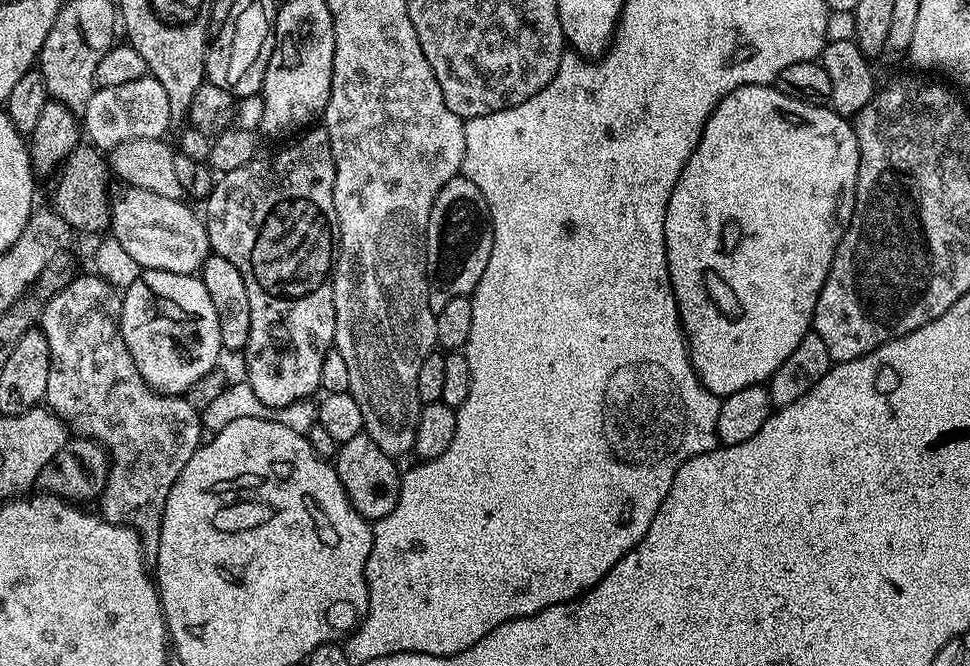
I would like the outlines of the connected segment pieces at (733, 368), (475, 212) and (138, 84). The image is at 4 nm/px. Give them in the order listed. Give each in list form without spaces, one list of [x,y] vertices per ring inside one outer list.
[[[767,84],[742,86],[738,90],[726,94],[722,98],[722,102],[718,102],[718,106],[710,114],[710,118],[702,130],[702,138],[698,142],[696,149],[690,154],[690,158],[686,162],[686,166],[682,170],[682,174],[678,178],[674,190],[670,194],[670,202],[666,206],[664,237],[666,238],[666,258],[668,259],[668,269],[670,270],[670,282],[672,283],[672,289],[674,290],[676,305],[680,311],[680,322],[684,325],[684,335],[688,342],[688,354],[692,358],[692,365],[694,366],[696,376],[699,378],[701,386],[706,390],[710,390],[715,396],[723,398],[730,394],[734,394],[738,390],[746,390],[746,386],[764,384],[771,380],[774,370],[778,370],[778,366],[782,366],[782,362],[786,362],[786,358],[790,358],[790,353],[798,347],[798,342],[802,342],[802,338],[810,331],[812,326],[812,315],[814,314],[816,303],[818,302],[818,294],[822,294],[822,286],[830,274],[830,266],[834,262],[834,254],[838,250],[840,239],[844,236],[844,231],[848,228],[848,223],[852,221],[852,211],[856,205],[856,183],[858,182],[859,165],[860,151],[858,150],[856,129],[847,119],[845,119],[845,117],[839,116],[837,112],[833,112],[831,107],[828,106],[798,102],[794,98],[782,94],[775,86],[769,86]]]
[[[462,174],[450,178],[450,182],[446,182],[442,190],[438,190],[438,198],[434,198],[428,223],[426,258],[431,288],[428,301],[433,309],[446,306],[450,298],[471,297],[482,278],[482,270],[486,270],[486,262],[490,262],[491,249],[492,220],[488,216],[482,190],[478,190],[478,186],[474,186],[474,182],[470,182]]]
[[[150,74],[119,86],[97,87],[82,113],[85,135],[89,135],[89,141],[104,152],[110,152],[127,141],[161,139],[172,123],[172,111],[166,90]]]

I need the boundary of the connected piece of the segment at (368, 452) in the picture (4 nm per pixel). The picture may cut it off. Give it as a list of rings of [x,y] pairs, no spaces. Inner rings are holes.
[[[363,434],[350,438],[350,442],[339,445],[334,457],[334,467],[354,510],[363,520],[375,522],[386,518],[390,510],[394,510],[394,502],[398,502],[401,469],[396,469],[397,461],[382,450],[378,450],[378,442]]]

